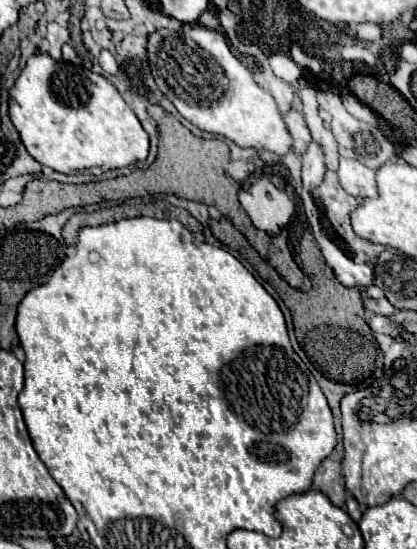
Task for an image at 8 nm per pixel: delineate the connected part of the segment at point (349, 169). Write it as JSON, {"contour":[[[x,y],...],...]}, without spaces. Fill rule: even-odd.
{"contour":[[[340,158],[340,168],[338,168],[338,180],[342,188],[354,196],[354,198],[376,198],[378,188],[376,188],[376,172],[360,166],[360,162],[350,160],[350,158]]]}

